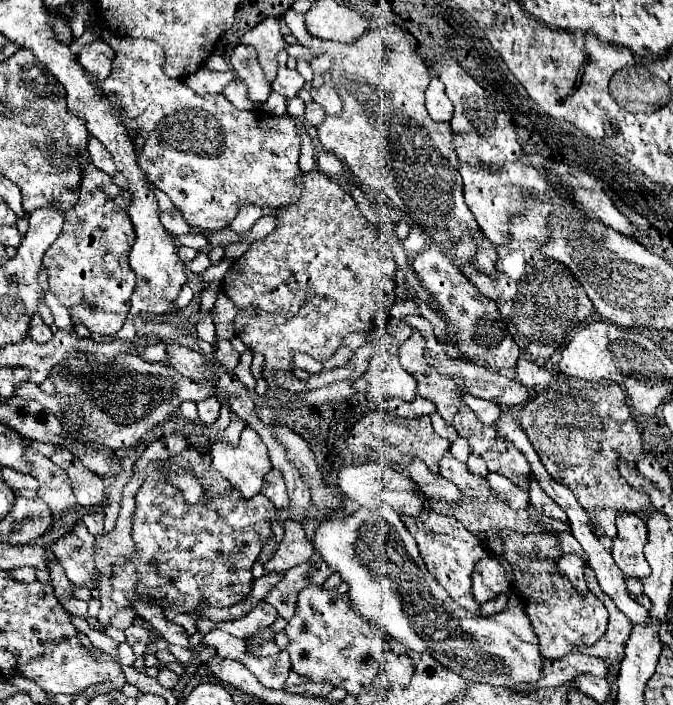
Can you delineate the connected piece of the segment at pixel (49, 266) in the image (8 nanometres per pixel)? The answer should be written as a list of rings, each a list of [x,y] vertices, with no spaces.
[[[47,150],[45,158],[55,168],[69,166],[69,162],[81,164],[79,200],[65,210],[61,236],[43,256],[49,290],[69,310],[73,324],[83,324],[89,332],[101,336],[113,336],[125,322],[135,288],[135,272],[127,264],[131,244],[135,242],[133,224],[127,214],[131,192],[119,188],[109,174],[95,168],[85,152],[71,156]]]

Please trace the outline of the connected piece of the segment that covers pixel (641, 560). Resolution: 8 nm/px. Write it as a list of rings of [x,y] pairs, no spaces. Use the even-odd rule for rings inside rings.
[[[623,514],[617,520],[619,534],[613,540],[613,560],[629,578],[645,578],[651,570],[643,548],[647,544],[647,524],[641,516]]]

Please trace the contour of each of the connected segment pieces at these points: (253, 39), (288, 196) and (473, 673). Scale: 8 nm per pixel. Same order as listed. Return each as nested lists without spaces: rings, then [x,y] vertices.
[[[269,16],[263,22],[259,22],[253,30],[249,30],[243,38],[243,44],[251,44],[259,52],[259,64],[265,70],[267,80],[275,80],[277,72],[277,54],[285,50],[287,42],[283,34],[279,32],[279,18]]]
[[[103,30],[101,40],[113,48],[115,58],[111,74],[99,86],[103,86],[103,92],[111,92],[127,112],[127,130],[131,132],[139,166],[145,170],[147,180],[171,198],[187,224],[221,230],[235,218],[241,204],[283,208],[301,198],[301,170],[297,166],[301,136],[291,116],[237,110],[223,94],[199,98],[183,80],[165,76],[165,54],[151,40],[117,36],[111,30]]]
[[[359,508],[345,518],[323,520],[315,530],[313,548],[323,556],[331,570],[337,570],[341,578],[349,582],[349,598],[355,604],[355,610],[379,624],[379,628],[383,628],[389,636],[403,640],[409,650],[431,654],[439,664],[451,668],[451,672],[467,678],[469,682],[515,688],[517,684],[531,684],[541,678],[543,656],[539,638],[533,632],[533,624],[523,606],[507,606],[503,612],[485,618],[455,604],[451,596],[447,596],[443,586],[437,584],[435,576],[431,576],[431,572],[427,570],[413,536],[407,532],[405,524],[391,508],[387,512]]]

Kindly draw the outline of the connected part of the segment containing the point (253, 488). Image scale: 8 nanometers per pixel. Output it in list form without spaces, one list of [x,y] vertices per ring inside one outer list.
[[[245,426],[241,430],[241,438],[239,444],[233,446],[229,442],[217,440],[215,444],[211,444],[211,462],[215,470],[231,482],[233,488],[237,488],[245,498],[253,498],[255,494],[261,492],[261,484],[265,474],[271,470],[271,460],[267,454],[267,446],[261,442],[261,438],[249,428]]]

